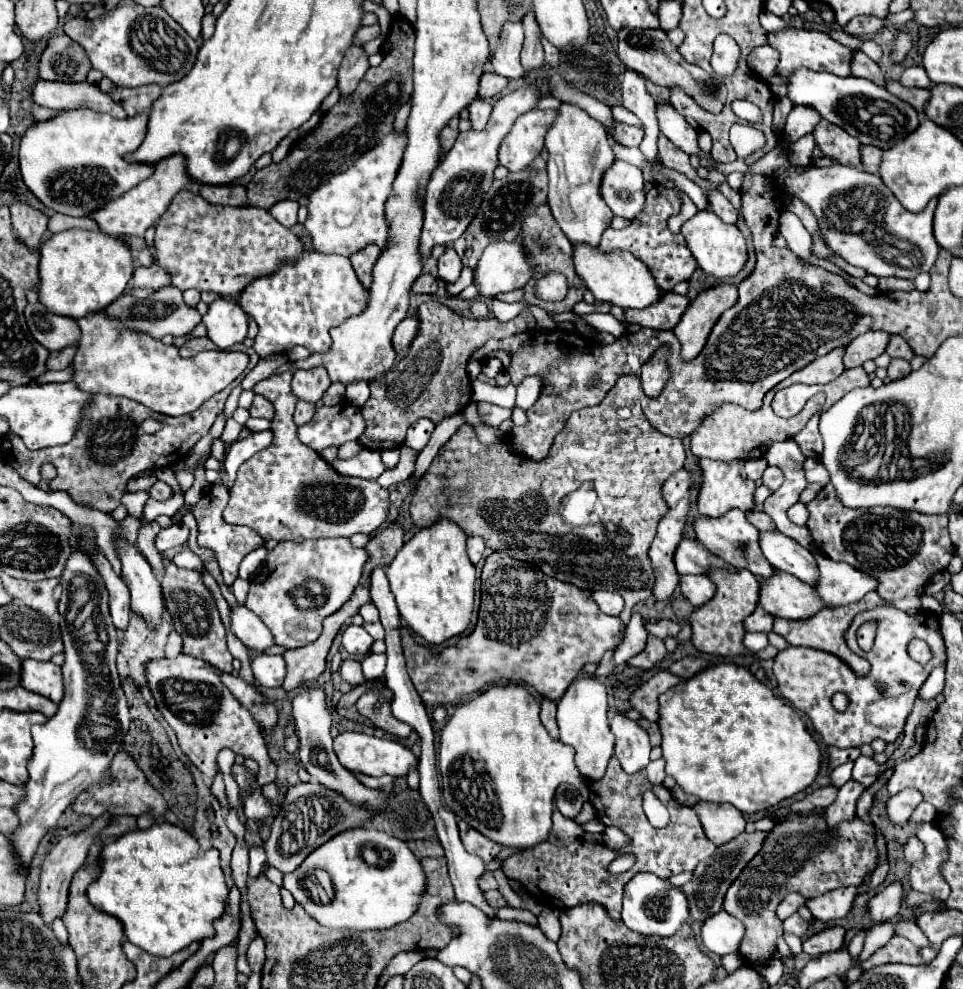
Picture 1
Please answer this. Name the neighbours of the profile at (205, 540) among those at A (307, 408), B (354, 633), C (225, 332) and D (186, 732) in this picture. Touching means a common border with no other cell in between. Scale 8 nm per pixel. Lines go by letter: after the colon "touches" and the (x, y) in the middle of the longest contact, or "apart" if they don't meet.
A: apart
B: apart
C: apart
D: apart

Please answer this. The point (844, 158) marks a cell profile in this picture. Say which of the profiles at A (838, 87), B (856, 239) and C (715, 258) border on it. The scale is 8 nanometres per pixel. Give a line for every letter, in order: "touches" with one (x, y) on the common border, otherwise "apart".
A: touches (843, 129)
B: touches (846, 164)
C: apart

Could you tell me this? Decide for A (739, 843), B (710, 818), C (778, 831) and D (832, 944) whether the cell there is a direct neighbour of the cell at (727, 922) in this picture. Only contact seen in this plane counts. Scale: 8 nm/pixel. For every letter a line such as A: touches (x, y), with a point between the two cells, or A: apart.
A: touches (711, 916)
B: apart
C: touches (740, 922)
D: apart

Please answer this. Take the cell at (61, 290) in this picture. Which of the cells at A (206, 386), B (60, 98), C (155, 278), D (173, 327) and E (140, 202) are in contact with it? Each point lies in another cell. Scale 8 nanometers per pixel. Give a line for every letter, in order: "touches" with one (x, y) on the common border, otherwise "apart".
A: touches (89, 312)
B: apart
C: touches (132, 276)
D: touches (116, 299)
E: touches (109, 234)

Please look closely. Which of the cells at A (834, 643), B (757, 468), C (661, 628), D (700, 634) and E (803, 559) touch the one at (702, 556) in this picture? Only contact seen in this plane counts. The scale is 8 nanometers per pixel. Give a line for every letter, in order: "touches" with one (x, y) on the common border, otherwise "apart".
A: apart
B: apart
C: apart
D: touches (722, 570)
E: apart

